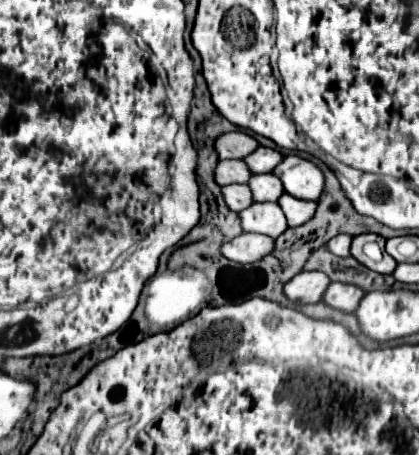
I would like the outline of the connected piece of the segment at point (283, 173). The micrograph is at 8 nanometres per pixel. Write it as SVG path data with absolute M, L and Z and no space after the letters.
M290 155L282 161L282 165L278 165L274 169L274 175L278 175L284 183L284 191L300 197L300 199L308 199L308 201L318 201L318 197L322 195L324 189L324 177L322 171L298 157L298 155Z

